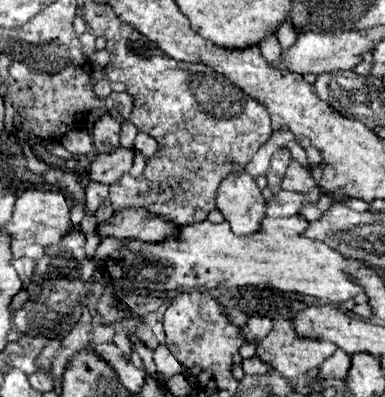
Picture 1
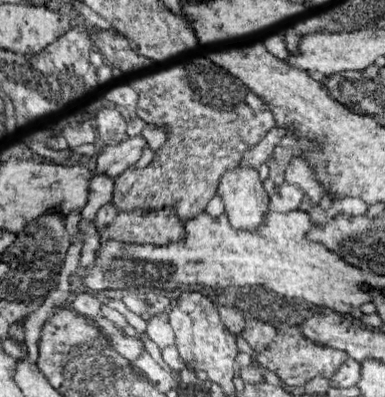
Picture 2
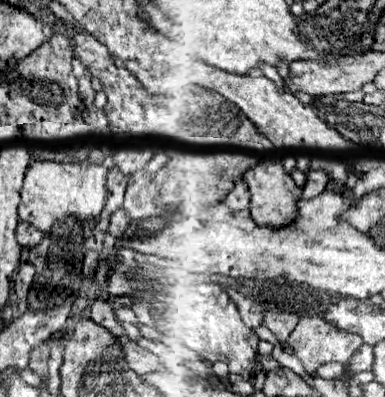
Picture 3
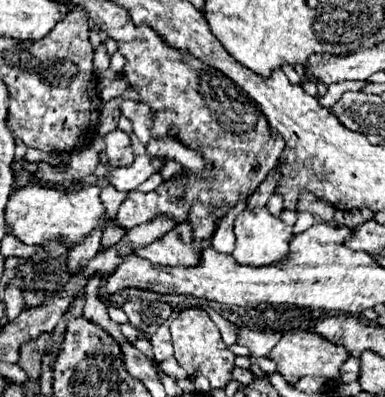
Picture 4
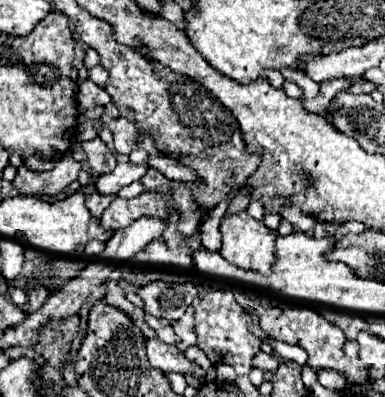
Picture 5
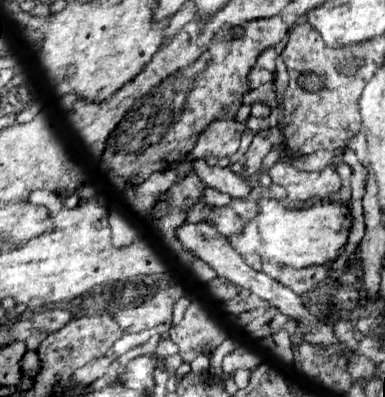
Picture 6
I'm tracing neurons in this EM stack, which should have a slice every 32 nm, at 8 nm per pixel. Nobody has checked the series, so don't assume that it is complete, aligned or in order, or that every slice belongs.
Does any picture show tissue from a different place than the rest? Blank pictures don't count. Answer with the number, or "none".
none

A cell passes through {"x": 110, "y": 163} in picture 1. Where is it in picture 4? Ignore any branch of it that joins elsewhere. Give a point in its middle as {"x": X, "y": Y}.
{"x": 128, "y": 179}

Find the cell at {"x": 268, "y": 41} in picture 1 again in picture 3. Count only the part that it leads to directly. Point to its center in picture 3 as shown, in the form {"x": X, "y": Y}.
{"x": 269, "y": 71}

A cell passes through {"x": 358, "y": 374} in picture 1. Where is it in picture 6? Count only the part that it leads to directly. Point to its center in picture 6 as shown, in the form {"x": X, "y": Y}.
{"x": 2, "y": 367}

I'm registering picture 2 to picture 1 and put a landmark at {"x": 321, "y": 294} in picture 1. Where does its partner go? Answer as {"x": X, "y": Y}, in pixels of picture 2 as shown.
{"x": 324, "y": 302}

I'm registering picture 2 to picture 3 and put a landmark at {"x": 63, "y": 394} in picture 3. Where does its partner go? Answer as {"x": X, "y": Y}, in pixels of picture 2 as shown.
{"x": 42, "y": 368}

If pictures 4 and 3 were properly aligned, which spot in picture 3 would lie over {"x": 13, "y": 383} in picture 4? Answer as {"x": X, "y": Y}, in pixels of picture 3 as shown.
{"x": 21, "y": 388}

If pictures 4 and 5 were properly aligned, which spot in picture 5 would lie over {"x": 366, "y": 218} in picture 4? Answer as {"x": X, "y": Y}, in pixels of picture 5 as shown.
{"x": 343, "y": 229}

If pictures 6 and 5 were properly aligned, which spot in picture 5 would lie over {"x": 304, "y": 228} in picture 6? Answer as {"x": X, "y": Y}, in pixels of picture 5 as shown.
{"x": 44, "y": 220}

